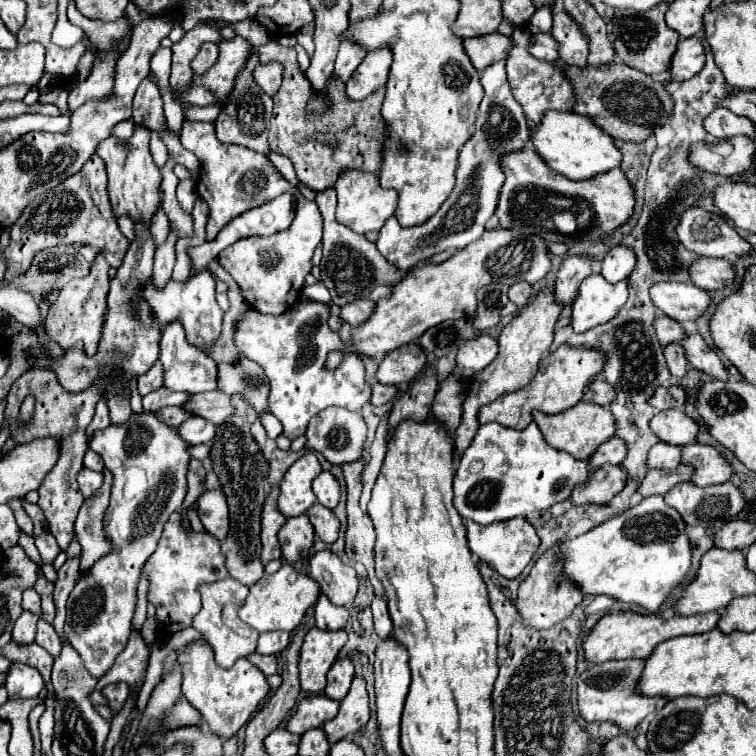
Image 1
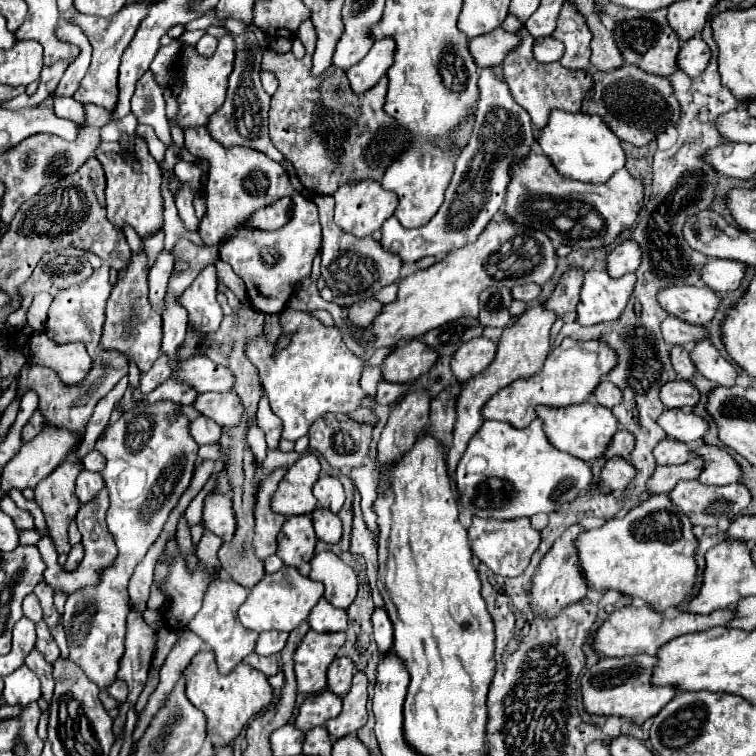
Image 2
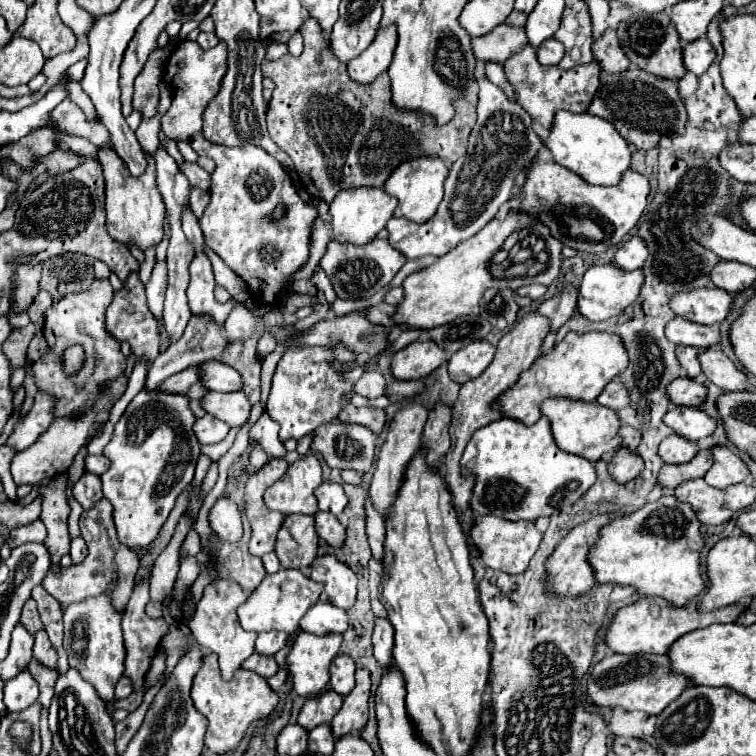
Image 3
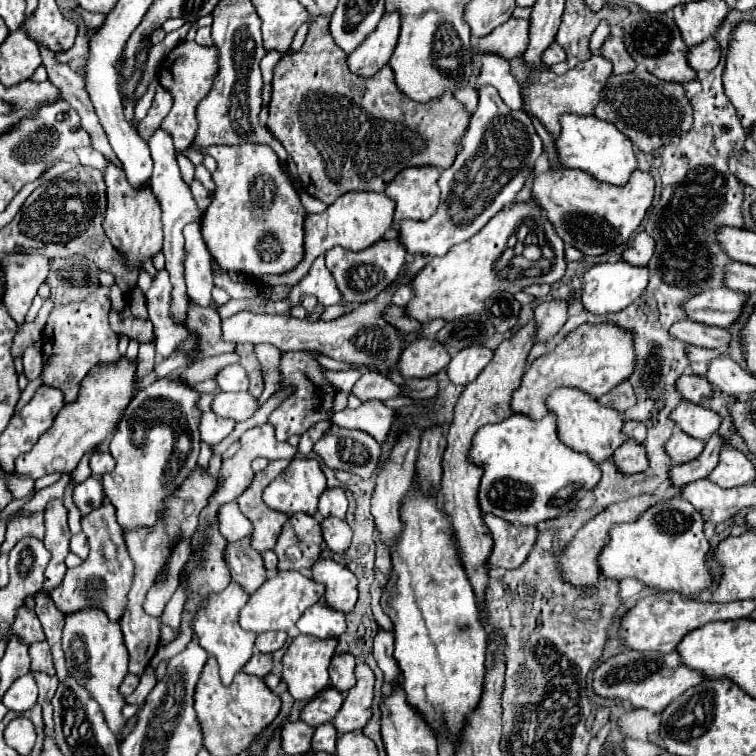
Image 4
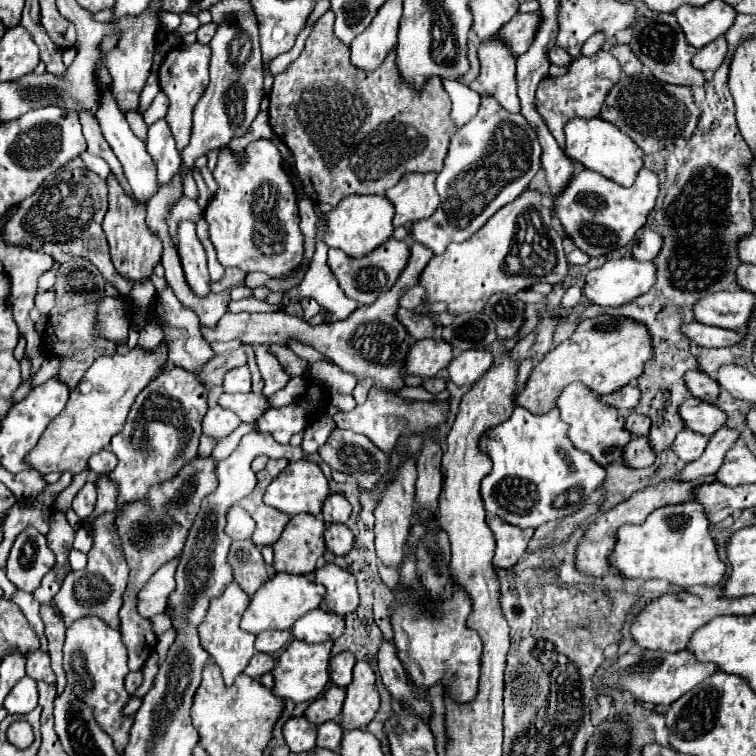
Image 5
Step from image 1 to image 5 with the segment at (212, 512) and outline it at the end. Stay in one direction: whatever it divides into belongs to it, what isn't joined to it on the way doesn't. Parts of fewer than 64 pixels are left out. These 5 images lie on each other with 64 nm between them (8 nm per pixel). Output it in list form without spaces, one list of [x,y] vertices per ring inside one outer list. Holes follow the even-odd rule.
[[[234,504],[228,510],[228,514],[226,514],[226,528],[224,528],[224,532],[232,540],[246,540],[254,532],[254,520],[238,504]]]

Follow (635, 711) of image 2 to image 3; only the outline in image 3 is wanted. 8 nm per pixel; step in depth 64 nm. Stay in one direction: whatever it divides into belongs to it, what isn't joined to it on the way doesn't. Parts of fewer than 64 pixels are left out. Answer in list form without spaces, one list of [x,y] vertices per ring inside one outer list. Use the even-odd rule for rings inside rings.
[[[608,654],[588,674],[588,700],[598,708],[624,708],[626,712],[642,710],[648,716],[660,714],[686,690],[686,678],[666,674],[666,656],[660,654]]]

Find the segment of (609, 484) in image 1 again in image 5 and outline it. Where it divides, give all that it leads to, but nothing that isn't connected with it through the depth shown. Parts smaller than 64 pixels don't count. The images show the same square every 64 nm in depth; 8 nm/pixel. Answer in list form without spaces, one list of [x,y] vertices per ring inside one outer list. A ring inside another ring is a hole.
[[[632,438],[622,450],[622,464],[628,468],[648,468],[654,464],[654,450],[646,438]]]

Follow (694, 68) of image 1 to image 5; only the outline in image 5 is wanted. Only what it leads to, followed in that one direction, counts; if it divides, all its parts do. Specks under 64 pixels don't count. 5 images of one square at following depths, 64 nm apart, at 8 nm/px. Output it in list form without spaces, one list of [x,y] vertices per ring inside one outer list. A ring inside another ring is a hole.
[[[720,36],[714,42],[708,42],[704,48],[700,48],[694,54],[692,66],[702,72],[714,72],[722,64],[724,56],[726,56],[726,40],[724,36]]]

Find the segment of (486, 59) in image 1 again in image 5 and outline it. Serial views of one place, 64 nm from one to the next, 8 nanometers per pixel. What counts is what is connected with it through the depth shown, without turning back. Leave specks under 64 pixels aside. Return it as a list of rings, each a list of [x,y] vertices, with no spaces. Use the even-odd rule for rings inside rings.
[[[538,12],[534,14],[516,14],[508,24],[498,30],[498,36],[512,52],[514,58],[524,54],[530,48],[534,38],[534,30],[538,30]]]

